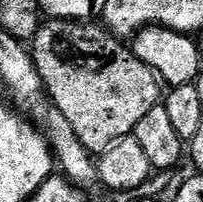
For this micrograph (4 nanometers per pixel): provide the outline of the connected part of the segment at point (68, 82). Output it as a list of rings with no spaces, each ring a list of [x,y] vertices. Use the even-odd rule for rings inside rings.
[[[54,18],[45,21],[30,39],[32,62],[38,68],[38,76],[42,76],[44,91],[52,99],[56,110],[70,120],[70,128],[74,128],[78,140],[82,140],[93,156],[106,153],[115,142],[129,137],[135,131],[138,120],[162,102],[162,83],[157,74],[146,68],[146,64],[142,64],[142,60],[138,60],[138,56],[134,56],[111,30],[96,24],[92,20],[67,22],[65,18]]]

